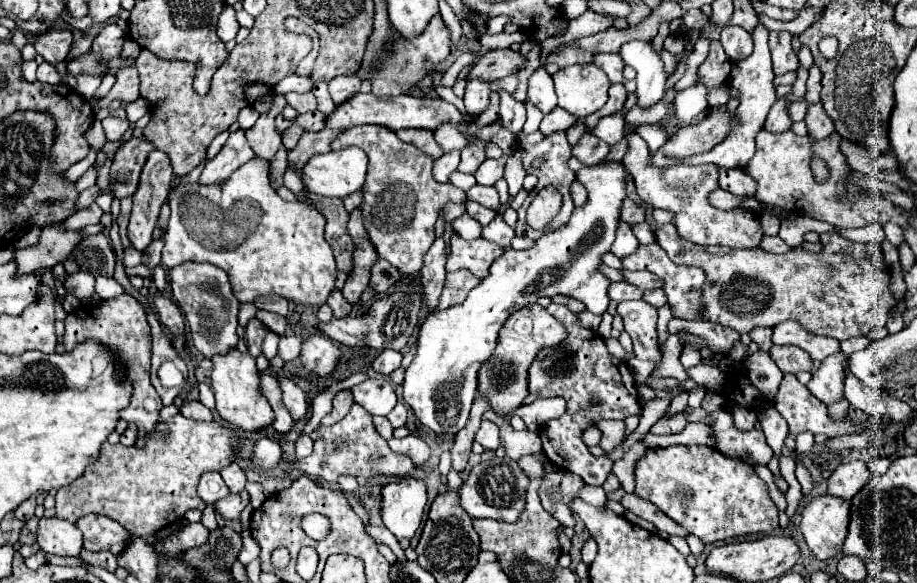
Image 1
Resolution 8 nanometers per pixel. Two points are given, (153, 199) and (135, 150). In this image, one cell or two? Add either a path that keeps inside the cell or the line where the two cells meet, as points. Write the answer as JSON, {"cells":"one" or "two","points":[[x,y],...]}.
{"cells":"two","points":[[132,197],[137,192],[140,176],[143,167],[145,166],[147,159],[149,158],[149,155],[154,150],[156,150]]}

